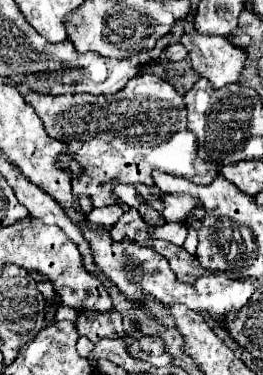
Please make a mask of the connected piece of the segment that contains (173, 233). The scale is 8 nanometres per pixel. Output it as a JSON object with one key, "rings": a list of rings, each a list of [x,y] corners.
{"rings":[[[166,222],[164,226],[158,228],[150,228],[150,238],[158,238],[158,240],[166,240],[172,242],[176,246],[182,246],[186,240],[186,224],[184,222]]]}

